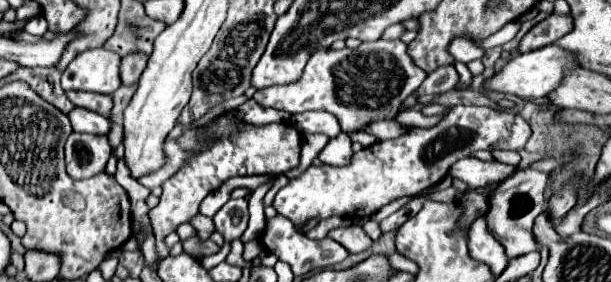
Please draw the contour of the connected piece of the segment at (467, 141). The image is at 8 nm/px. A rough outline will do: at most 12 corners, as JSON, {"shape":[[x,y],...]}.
{"shape":[[490,107],[308,167],[276,193],[294,225],[370,217],[462,157],[520,151],[530,125]]}

